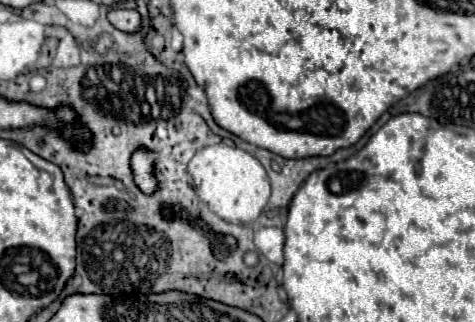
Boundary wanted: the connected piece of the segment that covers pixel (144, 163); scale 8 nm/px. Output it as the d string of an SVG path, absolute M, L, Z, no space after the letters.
M137 148L131 154L131 174L143 194L153 194L159 188L159 180L155 178L155 152Z

